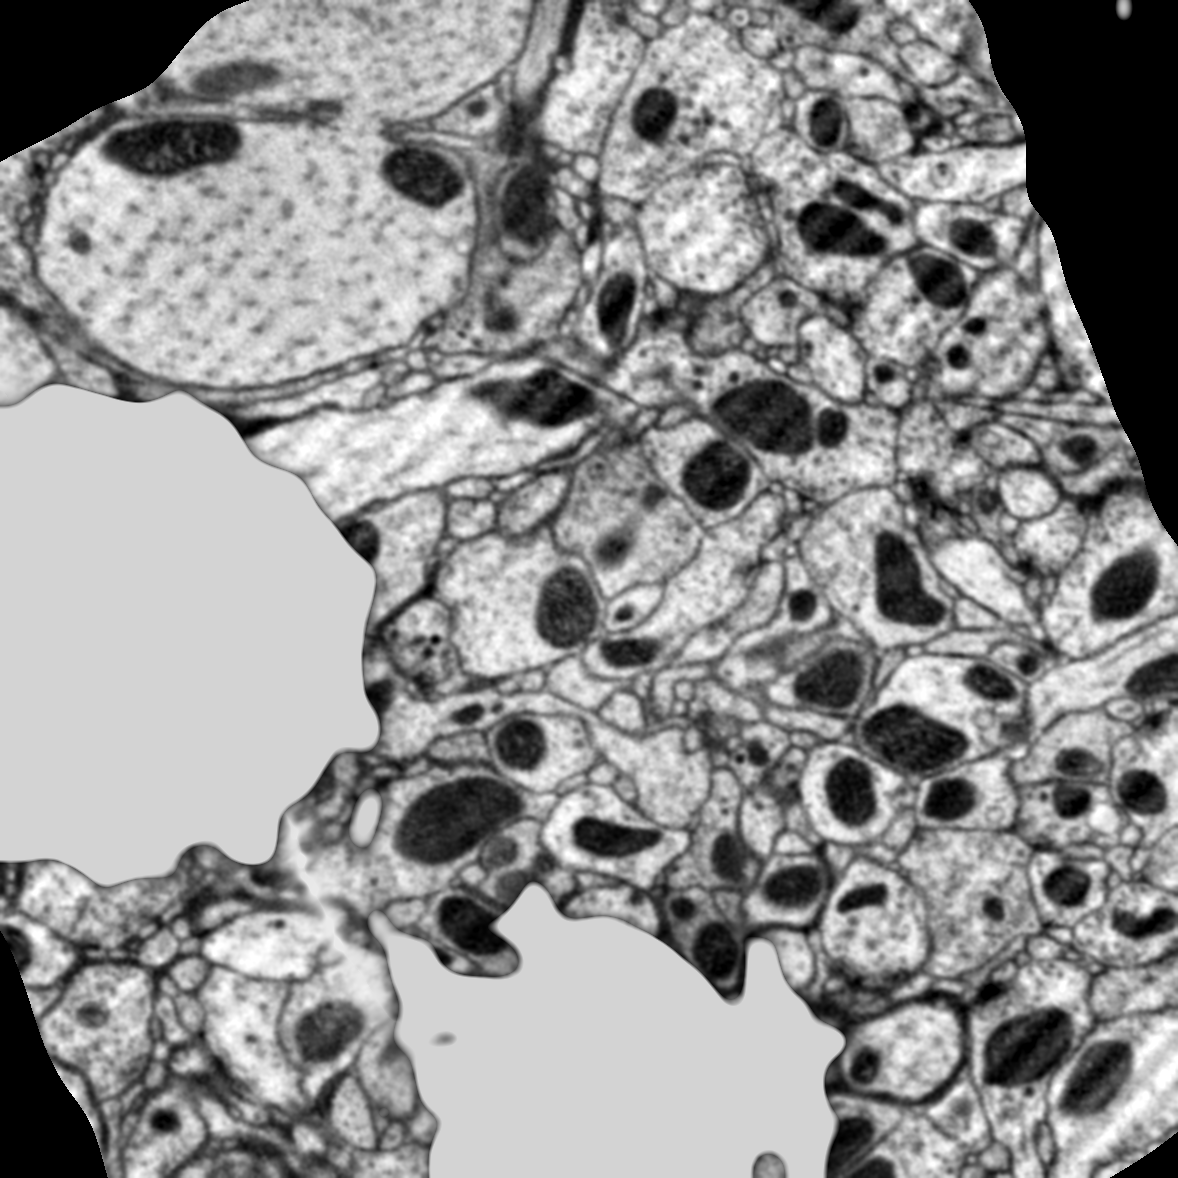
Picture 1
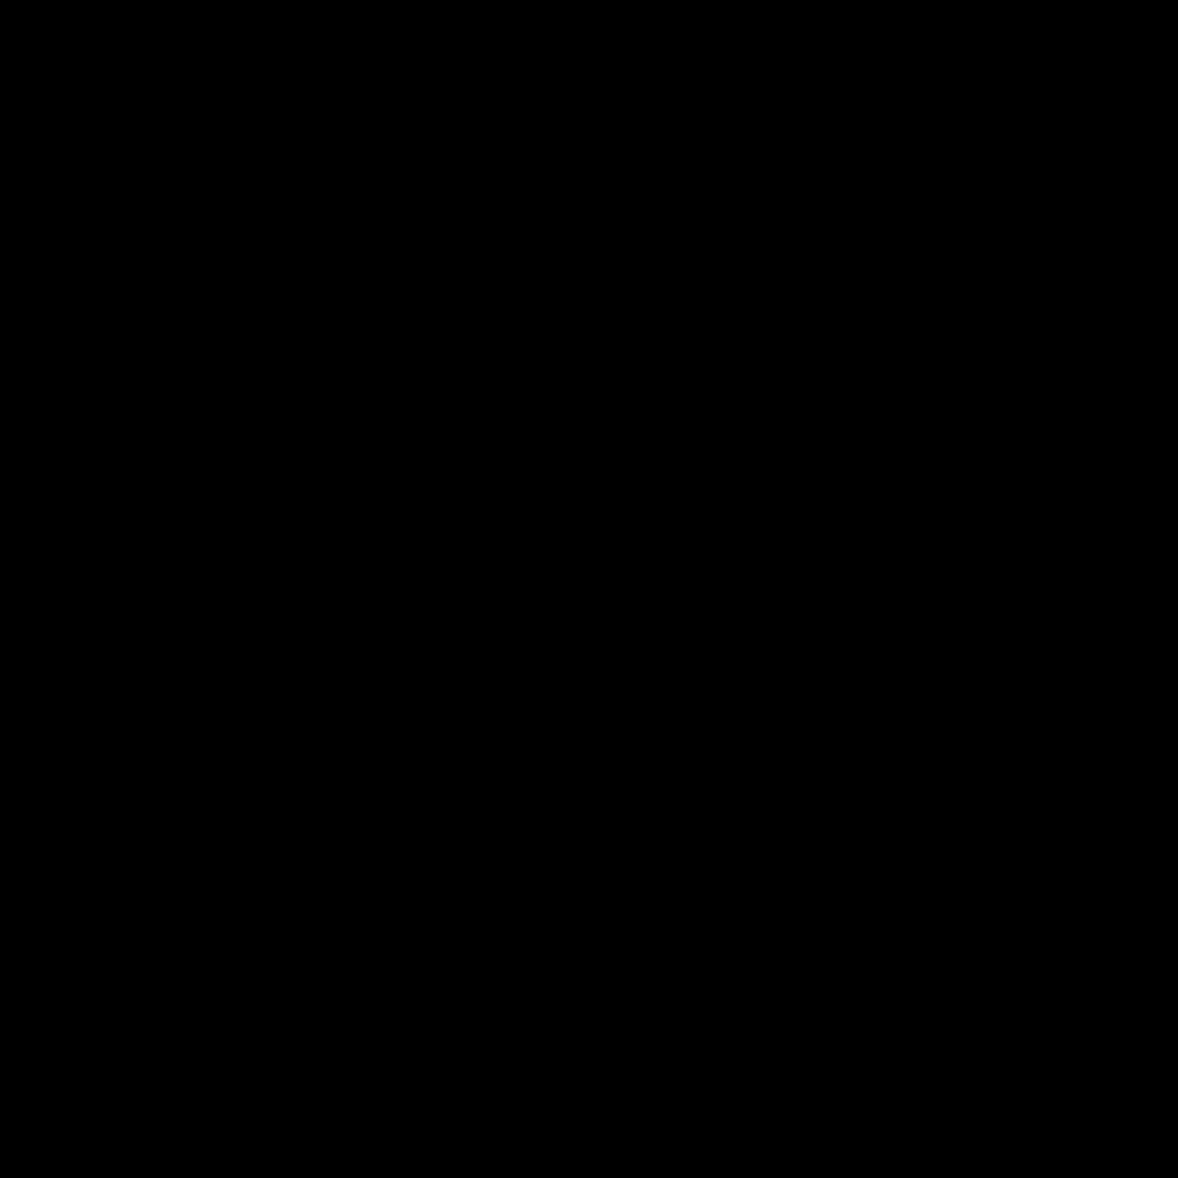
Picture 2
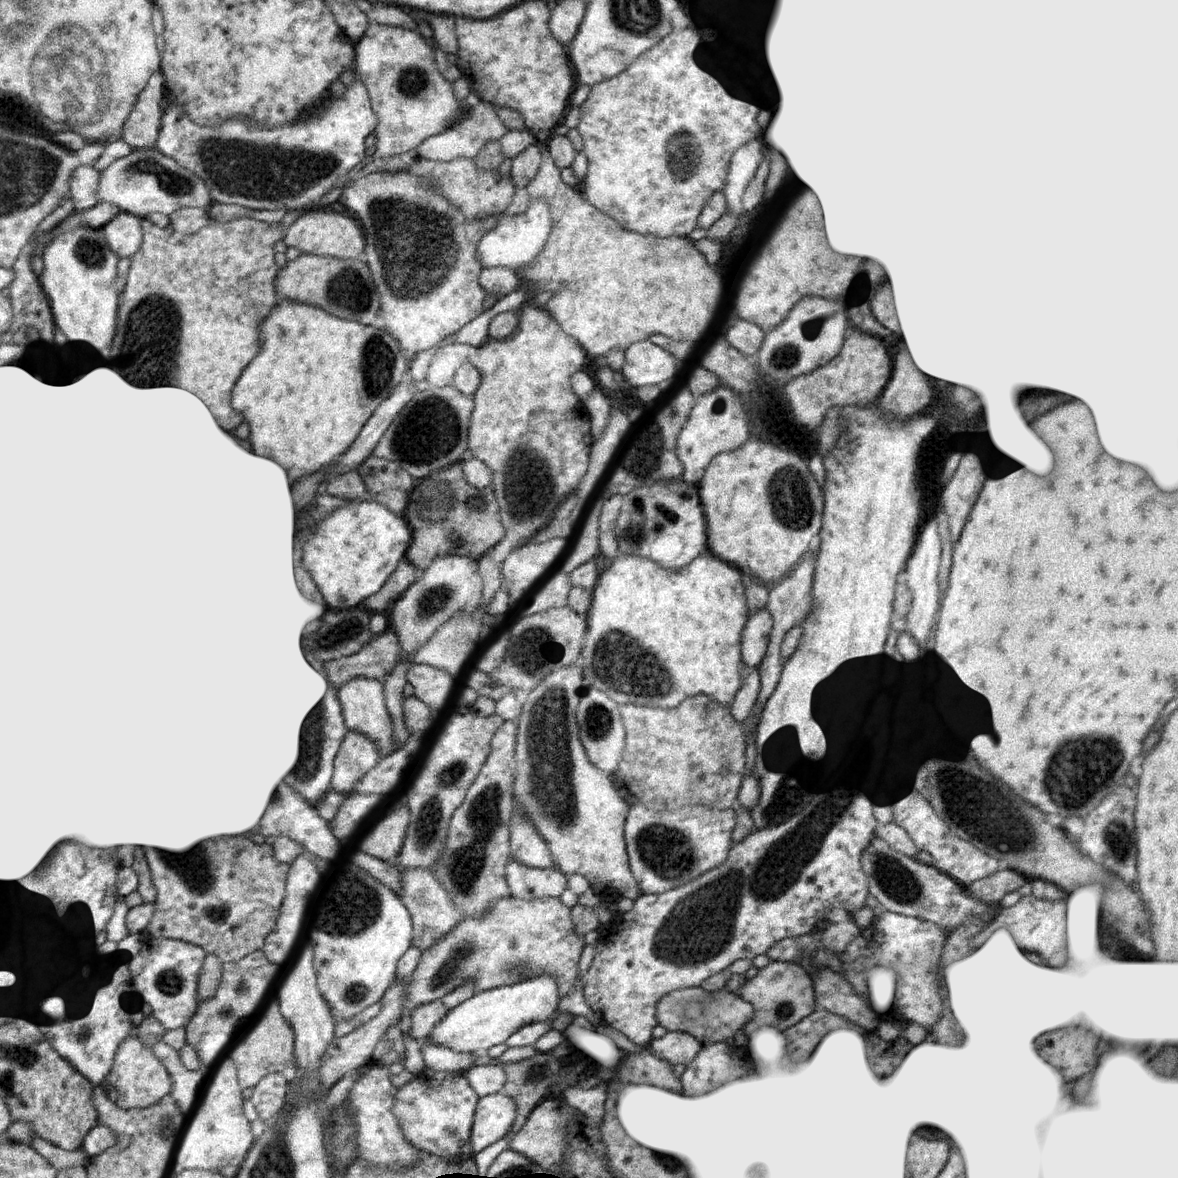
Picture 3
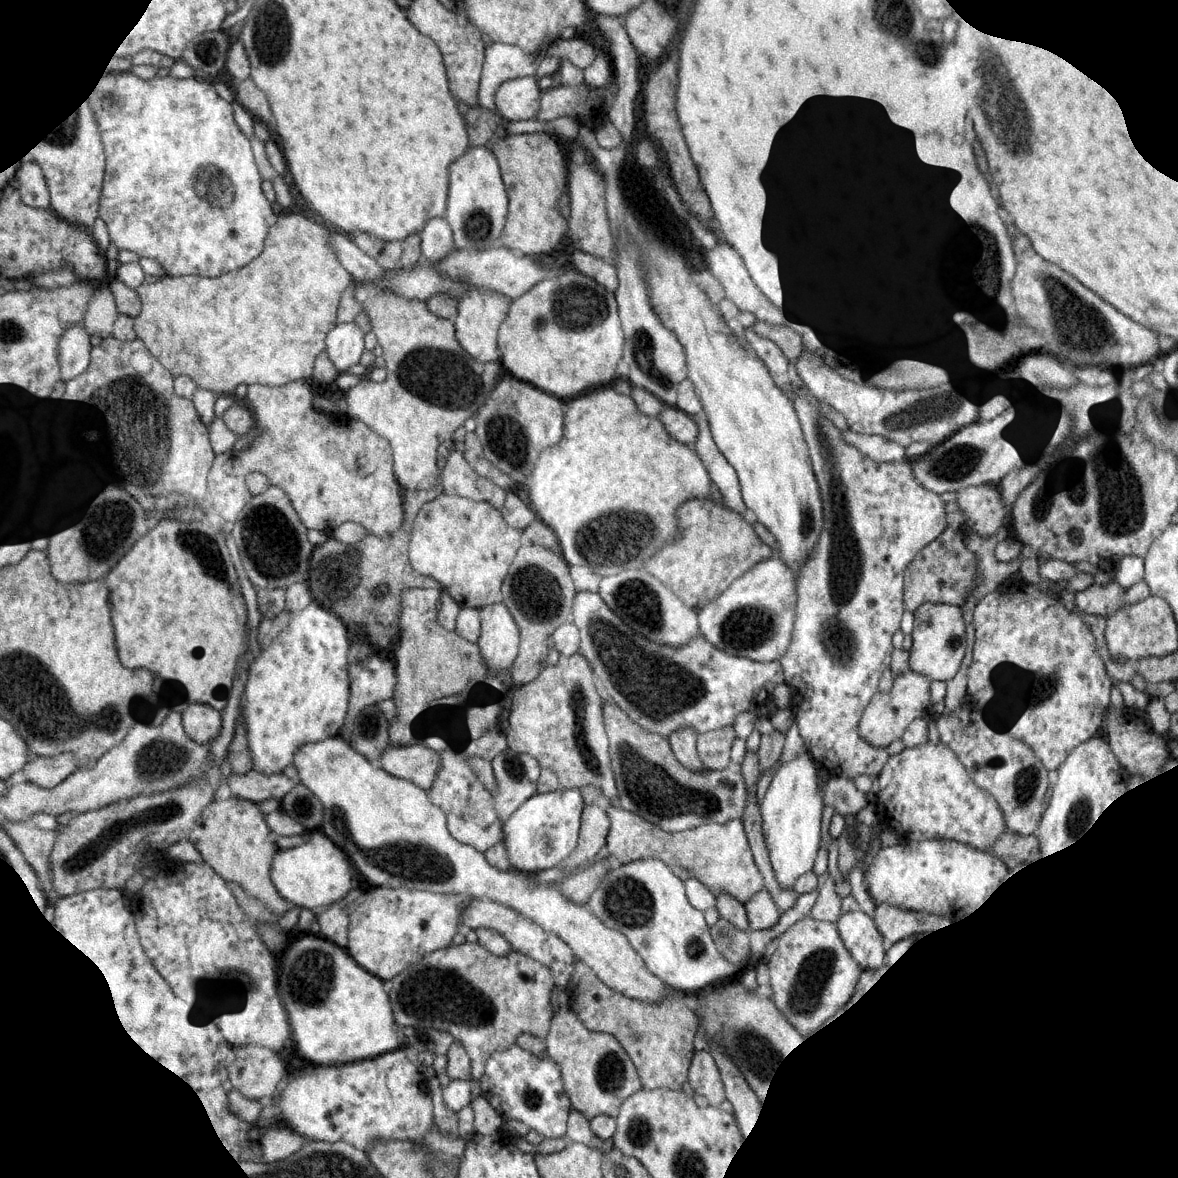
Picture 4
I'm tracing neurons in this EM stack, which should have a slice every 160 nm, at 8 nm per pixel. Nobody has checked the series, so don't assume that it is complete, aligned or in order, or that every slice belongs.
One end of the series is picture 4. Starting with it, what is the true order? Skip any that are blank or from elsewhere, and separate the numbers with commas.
4, 3, 1

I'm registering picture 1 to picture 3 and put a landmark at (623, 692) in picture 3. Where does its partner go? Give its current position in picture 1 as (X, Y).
(598, 593)

